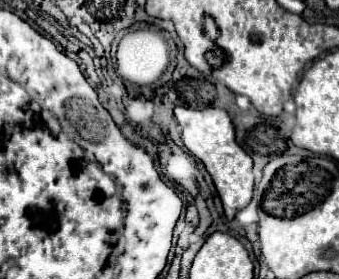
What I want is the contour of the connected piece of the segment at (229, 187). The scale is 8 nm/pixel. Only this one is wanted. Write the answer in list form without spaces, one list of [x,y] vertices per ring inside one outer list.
[[[176,106],[174,116],[176,116],[178,124],[182,126],[184,146],[198,160],[204,162],[204,166],[210,172],[210,176],[216,184],[216,190],[220,194],[224,214],[226,214],[228,220],[232,220],[238,210],[248,206],[248,202],[252,198],[252,190],[254,190],[254,176],[252,176],[252,158],[236,144],[234,126],[232,126],[230,116],[226,114],[226,110],[214,108],[214,106],[206,106],[206,108],[200,108],[200,110],[192,110],[192,108],[186,108],[186,106]]]

